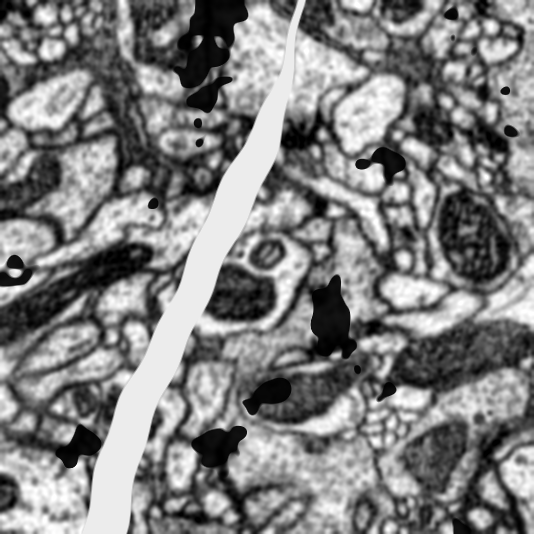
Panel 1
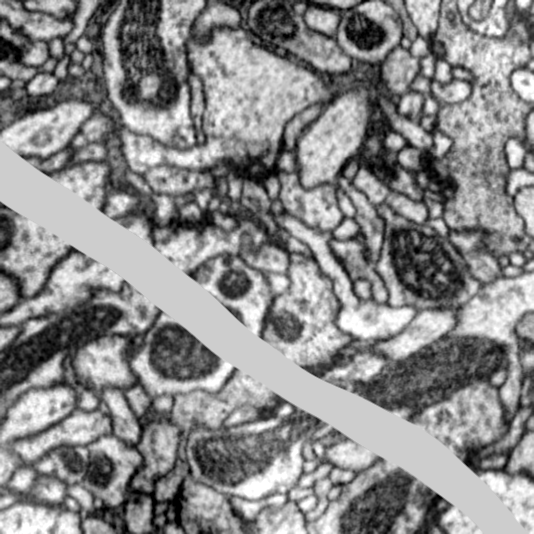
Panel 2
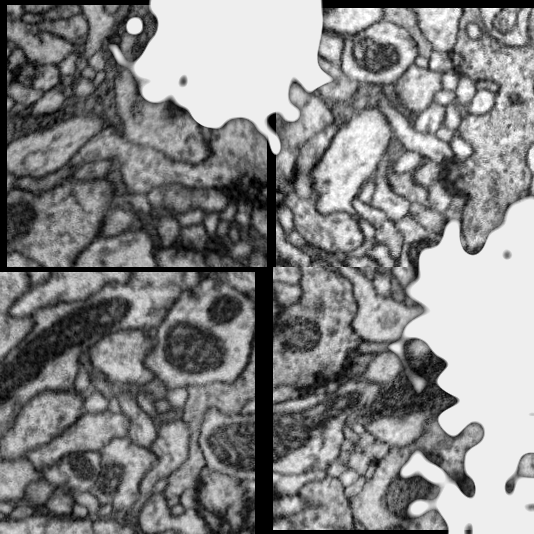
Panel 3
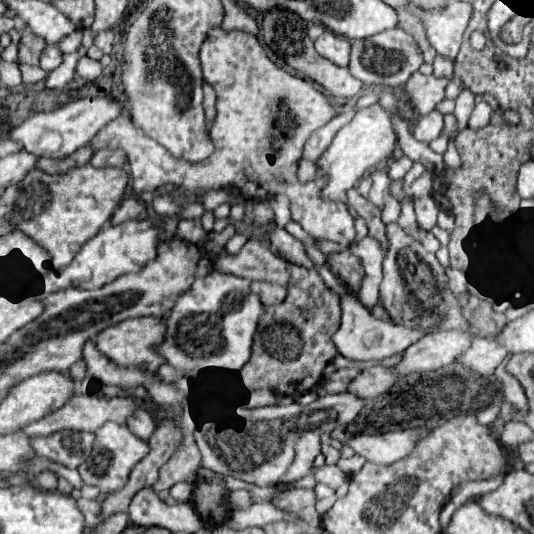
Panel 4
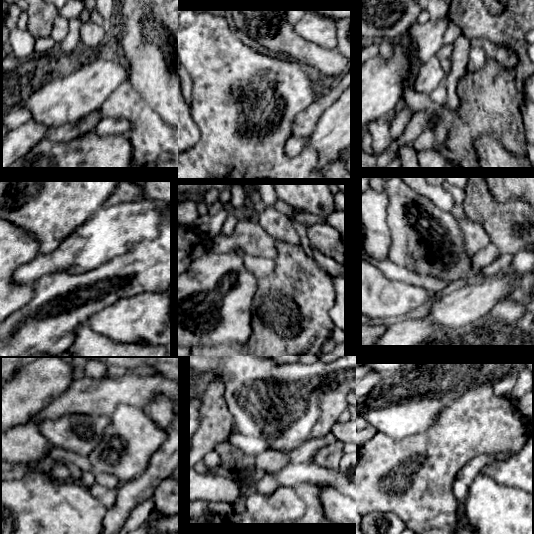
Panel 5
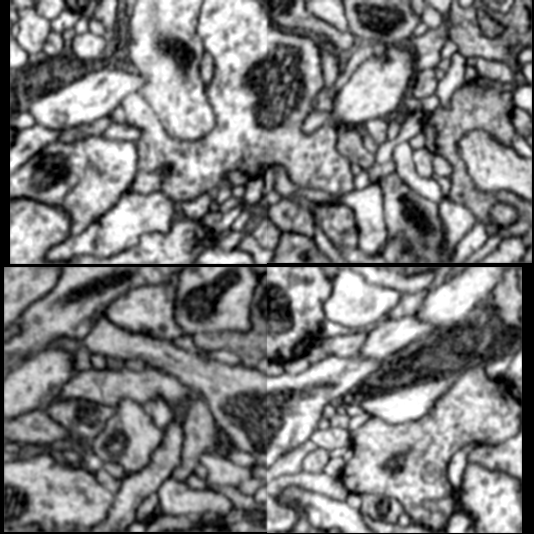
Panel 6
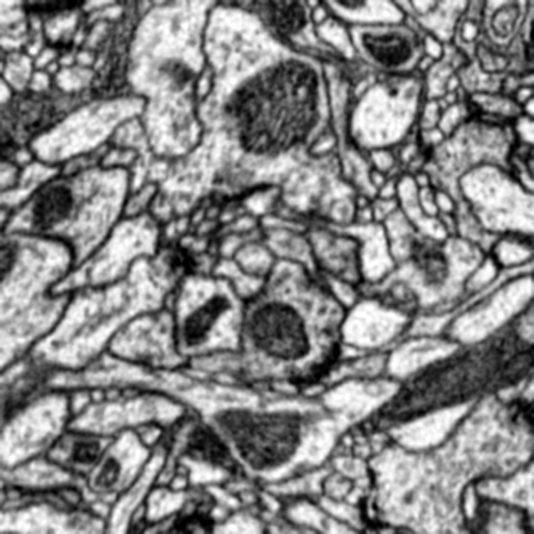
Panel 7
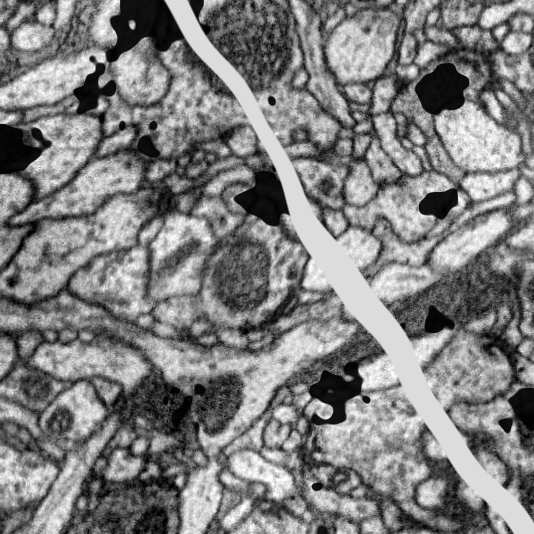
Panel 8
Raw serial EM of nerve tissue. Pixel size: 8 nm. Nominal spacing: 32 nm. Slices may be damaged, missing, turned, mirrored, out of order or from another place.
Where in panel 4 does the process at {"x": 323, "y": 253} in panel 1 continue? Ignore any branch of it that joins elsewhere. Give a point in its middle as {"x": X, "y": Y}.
{"x": 271, "y": 293}

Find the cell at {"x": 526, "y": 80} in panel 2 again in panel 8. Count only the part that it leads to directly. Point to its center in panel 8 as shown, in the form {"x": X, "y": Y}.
{"x": 516, "y": 44}

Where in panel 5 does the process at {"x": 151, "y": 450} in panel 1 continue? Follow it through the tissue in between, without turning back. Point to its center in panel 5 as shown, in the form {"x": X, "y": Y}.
{"x": 125, "y": 449}

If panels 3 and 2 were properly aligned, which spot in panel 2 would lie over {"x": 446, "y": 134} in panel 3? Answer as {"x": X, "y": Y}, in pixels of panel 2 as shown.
{"x": 427, "y": 121}

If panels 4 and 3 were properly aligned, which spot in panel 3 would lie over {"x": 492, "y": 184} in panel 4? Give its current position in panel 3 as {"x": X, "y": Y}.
{"x": 502, "y": 163}

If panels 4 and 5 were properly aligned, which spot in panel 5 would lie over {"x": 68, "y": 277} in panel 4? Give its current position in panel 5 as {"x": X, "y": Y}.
{"x": 52, "y": 264}

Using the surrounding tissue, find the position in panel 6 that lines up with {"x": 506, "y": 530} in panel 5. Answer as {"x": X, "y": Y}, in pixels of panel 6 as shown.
{"x": 496, "y": 514}

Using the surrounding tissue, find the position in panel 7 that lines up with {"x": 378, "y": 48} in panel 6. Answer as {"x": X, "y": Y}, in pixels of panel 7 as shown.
{"x": 383, "y": 77}

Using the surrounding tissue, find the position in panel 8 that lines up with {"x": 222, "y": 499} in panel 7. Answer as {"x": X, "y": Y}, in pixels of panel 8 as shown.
{"x": 183, "y": 465}

